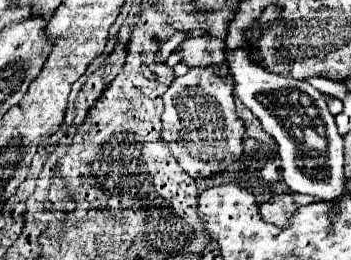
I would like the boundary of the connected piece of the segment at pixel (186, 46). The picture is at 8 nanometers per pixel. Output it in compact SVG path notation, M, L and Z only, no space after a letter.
M204 34L182 42L180 56L188 66L214 66L218 76L230 76L230 70L226 70L226 46L218 36Z

